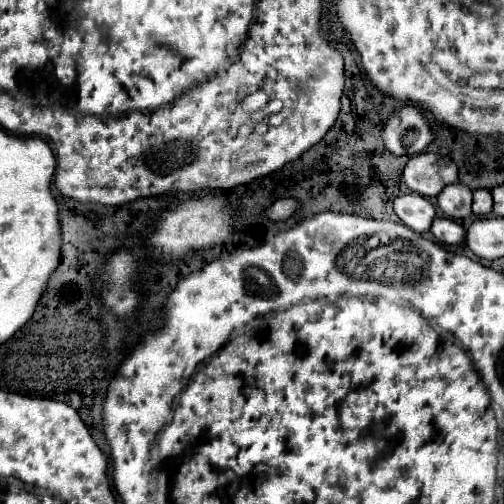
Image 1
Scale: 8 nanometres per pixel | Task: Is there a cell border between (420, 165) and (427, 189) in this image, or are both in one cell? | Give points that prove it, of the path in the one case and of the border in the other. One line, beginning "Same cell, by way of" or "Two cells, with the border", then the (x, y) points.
Same cell, by way of (423, 178)

